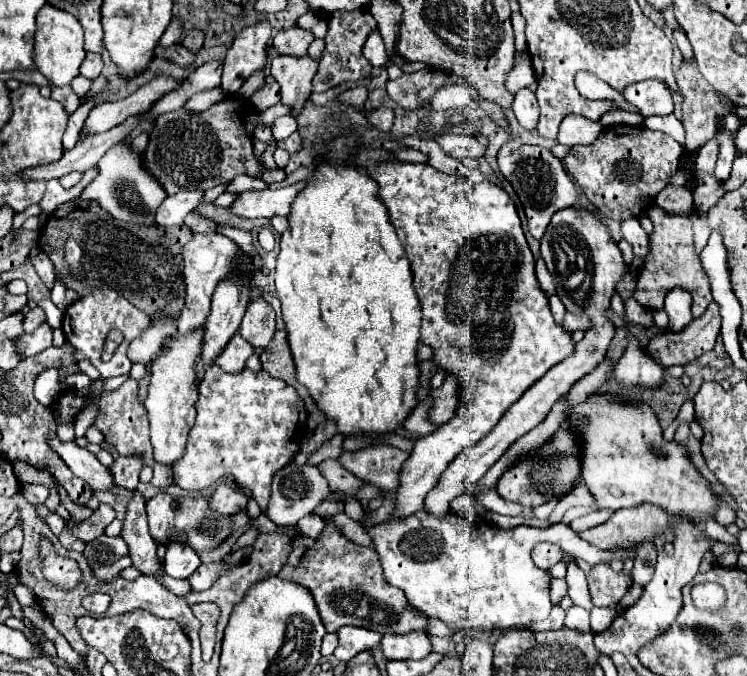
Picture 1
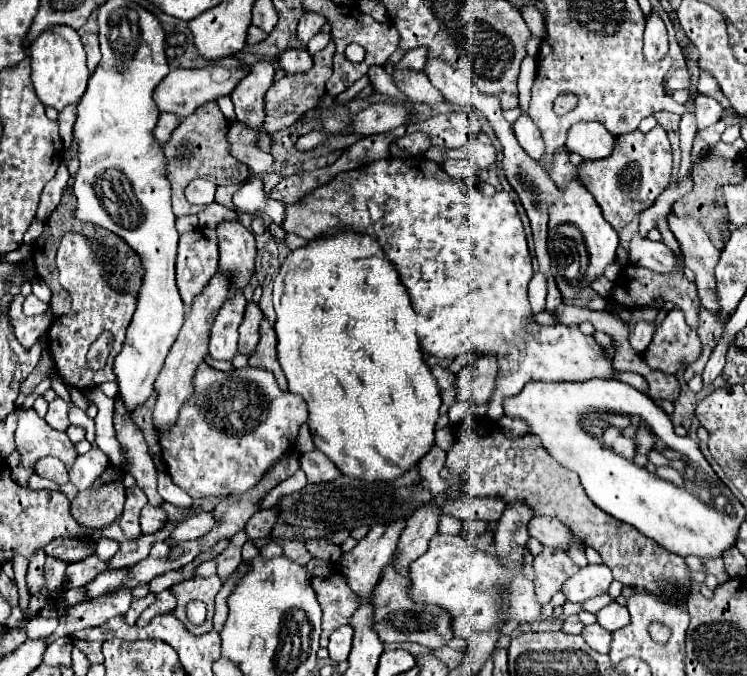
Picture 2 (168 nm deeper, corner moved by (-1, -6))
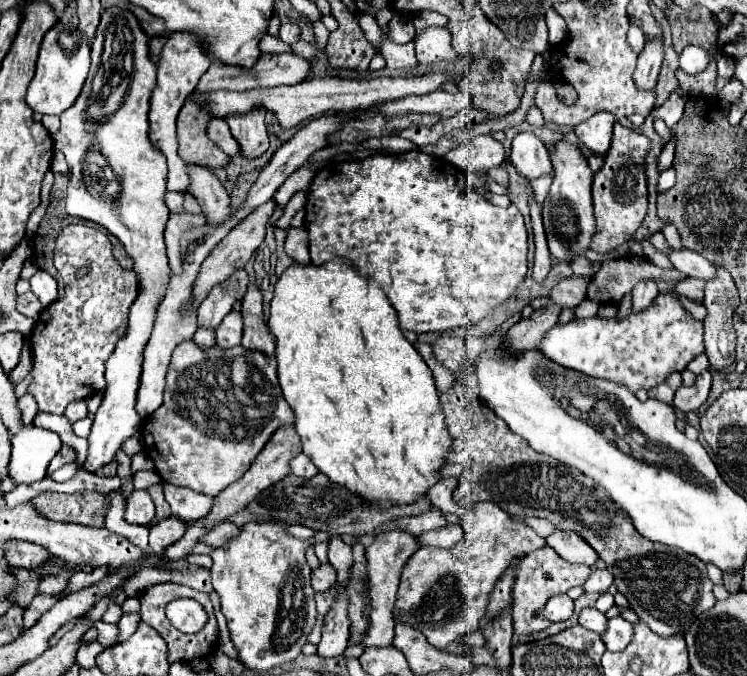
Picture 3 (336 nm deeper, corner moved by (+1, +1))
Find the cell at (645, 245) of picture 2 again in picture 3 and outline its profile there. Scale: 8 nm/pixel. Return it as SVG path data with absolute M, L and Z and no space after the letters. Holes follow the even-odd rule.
M670 250L666 254L674 268L686 276L712 280L714 278L714 264L710 264L706 258L702 258L698 252L692 250Z

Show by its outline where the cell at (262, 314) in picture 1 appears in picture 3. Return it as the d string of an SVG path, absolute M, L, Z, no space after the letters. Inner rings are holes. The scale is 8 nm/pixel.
M238 310L230 312L214 332L216 332L216 344L220 348L226 350L226 348L238 346L242 340L242 316L240 316L240 312Z

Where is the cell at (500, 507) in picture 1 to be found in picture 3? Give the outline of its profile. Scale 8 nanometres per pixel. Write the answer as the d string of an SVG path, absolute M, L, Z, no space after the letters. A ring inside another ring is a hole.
M556 530L552 536L546 538L546 542L568 562L594 566L598 560L598 554L594 552L594 548L590 548L590 544L586 544L576 532Z

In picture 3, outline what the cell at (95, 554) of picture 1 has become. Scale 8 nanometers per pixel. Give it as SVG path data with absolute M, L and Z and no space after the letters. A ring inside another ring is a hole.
M64 570L62 576L56 574L56 576L48 576L48 578L44 578L44 580L38 584L38 594L48 594L48 596L56 596L56 594L60 594L60 592L66 588L68 578L70 578L70 572L68 572L68 570Z

